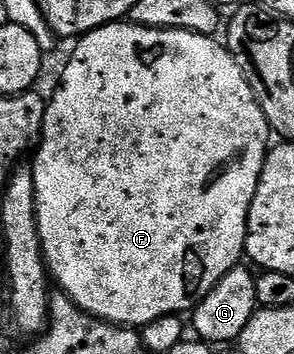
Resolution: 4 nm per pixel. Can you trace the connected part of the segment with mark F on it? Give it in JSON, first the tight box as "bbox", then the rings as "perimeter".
{"bbox":[31,21,271,329],"perimeter":[[[118,21],[118,22],[115,22],[115,23],[109,23],[109,24],[108,24],[108,25],[106,25],[106,26],[105,26],[105,27],[100,27],[100,28],[99,28],[99,29],[95,29],[95,30],[94,30],[94,31],[89,31],[89,32],[87,32],[87,34],[85,34],[85,35],[82,35],[82,36],[80,36],[80,38],[78,38],[78,39],[77,39],[77,40],[76,40],[76,43],[75,43],[75,46],[77,46],[77,48],[75,48],[75,49],[74,49],[74,51],[73,51],[73,56],[71,56],[71,57],[70,57],[70,59],[69,59],[69,64],[67,64],[67,65],[66,65],[66,67],[65,67],[65,72],[63,72],[63,73],[62,73],[62,75],[61,75],[61,88],[59,88],[59,89],[58,89],[58,91],[57,91],[57,92],[55,92],[55,93],[54,93],[54,95],[53,95],[53,96],[51,96],[51,97],[50,97],[50,96],[48,96],[48,99],[47,99],[47,106],[46,106],[46,109],[45,109],[45,120],[44,120],[44,121],[43,121],[43,125],[42,125],[42,126],[41,126],[41,134],[40,134],[40,136],[39,136],[39,142],[38,142],[38,143],[37,143],[37,144],[36,144],[36,147],[35,147],[35,152],[36,152],[36,151],[37,151],[37,156],[35,156],[35,157],[33,157],[33,156],[32,156],[32,159],[31,159],[31,162],[32,162],[32,164],[33,164],[33,176],[34,176],[34,177],[35,177],[35,201],[36,201],[36,202],[37,202],[37,228],[38,228],[38,229],[39,229],[39,237],[40,237],[40,238],[41,238],[41,252],[43,252],[43,253],[44,253],[44,254],[45,254],[45,265],[46,265],[46,268],[47,268],[47,270],[48,270],[48,272],[49,272],[49,274],[50,274],[50,276],[51,276],[51,279],[52,279],[52,282],[53,282],[53,283],[54,283],[54,284],[56,284],[56,286],[57,286],[57,283],[58,283],[58,285],[59,285],[59,286],[61,286],[61,287],[58,287],[58,288],[60,288],[60,290],[61,290],[61,291],[62,291],[62,292],[64,292],[64,294],[66,294],[66,295],[68,295],[68,296],[69,296],[69,299],[70,299],[70,300],[71,300],[71,301],[75,301],[75,305],[76,305],[76,306],[77,306],[77,307],[78,307],[78,308],[79,308],[79,309],[83,309],[83,310],[84,310],[84,311],[86,311],[86,312],[87,312],[87,314],[88,314],[88,315],[94,315],[94,317],[96,317],[96,319],[105,319],[105,320],[106,320],[106,321],[108,321],[108,323],[119,323],[119,324],[121,324],[121,326],[123,326],[123,327],[132,327],[132,328],[134,328],[134,329],[140,329],[140,328],[142,328],[142,327],[145,327],[145,326],[147,326],[147,324],[148,324],[148,323],[149,323],[149,322],[153,322],[153,321],[155,321],[155,319],[156,319],[156,318],[161,318],[161,317],[163,317],[163,316],[164,316],[164,315],[178,315],[178,316],[180,316],[180,315],[181,315],[181,314],[182,314],[182,313],[184,313],[184,312],[183,312],[183,311],[185,311],[185,313],[189,313],[189,312],[192,312],[192,310],[193,310],[193,308],[194,308],[194,307],[196,307],[196,305],[197,305],[197,303],[198,303],[198,302],[199,302],[199,300],[200,300],[200,299],[202,299],[202,298],[203,298],[203,297],[207,297],[207,293],[211,293],[211,289],[212,289],[212,288],[213,288],[213,286],[214,286],[214,285],[216,285],[216,283],[218,283],[218,282],[219,282],[219,280],[221,280],[221,278],[223,278],[223,277],[224,277],[224,276],[225,276],[225,274],[226,274],[226,273],[227,273],[227,272],[228,272],[228,271],[229,271],[229,270],[231,270],[231,268],[232,268],[232,267],[236,267],[236,266],[238,266],[238,264],[240,264],[240,263],[241,263],[241,262],[242,262],[242,259],[243,259],[243,256],[244,256],[244,255],[245,255],[245,238],[246,238],[246,237],[247,237],[247,221],[248,221],[248,220],[249,220],[249,210],[250,210],[250,209],[251,209],[251,205],[252,205],[252,204],[253,204],[253,198],[254,198],[254,197],[255,197],[255,193],[256,193],[256,192],[257,192],[257,186],[258,186],[258,185],[259,185],[259,181],[260,181],[260,180],[261,180],[261,174],[262,174],[262,173],[263,173],[263,165],[264,165],[264,164],[265,164],[265,156],[266,156],[266,154],[267,154],[267,152],[268,152],[268,151],[269,151],[269,150],[270,150],[270,147],[271,147],[271,142],[270,142],[270,143],[269,143],[269,135],[270,135],[270,136],[271,136],[271,128],[270,128],[270,126],[269,126],[269,122],[268,122],[268,121],[267,121],[267,117],[266,117],[266,116],[265,116],[265,114],[264,114],[264,113],[263,113],[263,109],[262,109],[262,108],[261,108],[261,106],[259,106],[259,105],[258,105],[258,104],[257,104],[257,98],[256,98],[256,97],[255,97],[255,93],[254,93],[254,92],[253,92],[253,90],[252,90],[252,89],[251,89],[251,85],[250,85],[250,84],[249,84],[249,82],[248,82],[248,81],[247,81],[247,77],[243,77],[243,69],[239,69],[239,65],[238,65],[238,64],[237,64],[237,63],[236,63],[236,62],[235,62],[235,61],[234,61],[234,60],[233,60],[233,58],[232,58],[232,57],[231,57],[231,53],[230,53],[230,52],[229,52],[229,48],[228,48],[228,46],[225,46],[225,45],[222,45],[222,44],[221,44],[221,47],[220,47],[220,45],[219,45],[219,44],[217,44],[217,43],[216,43],[216,42],[217,42],[217,41],[218,41],[218,40],[217,40],[217,39],[216,39],[216,38],[213,38],[213,37],[210,37],[210,36],[207,36],[207,35],[200,35],[200,34],[199,34],[199,33],[191,33],[191,32],[190,32],[190,31],[180,31],[180,30],[179,30],[179,29],[159,29],[159,28],[158,28],[158,27],[141,27],[141,26],[139,26],[139,24],[137,24],[137,23],[131,23],[131,22],[128,22],[128,21]]]}

